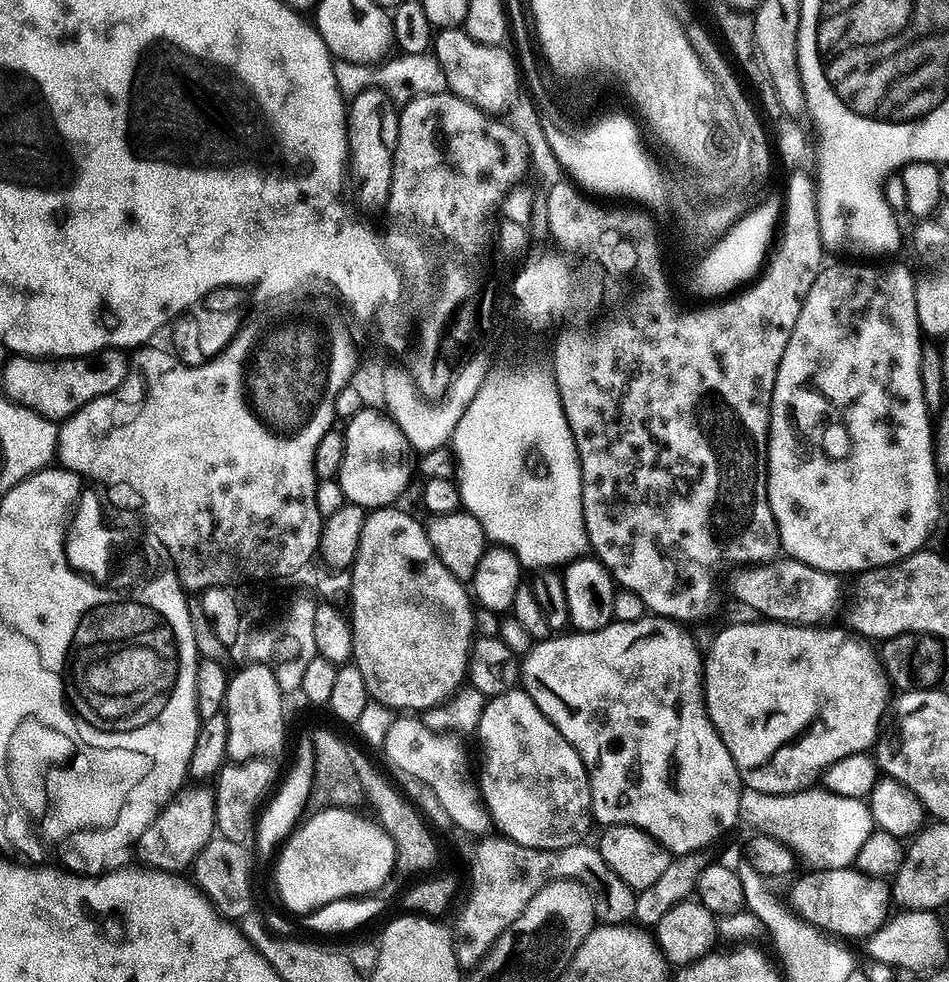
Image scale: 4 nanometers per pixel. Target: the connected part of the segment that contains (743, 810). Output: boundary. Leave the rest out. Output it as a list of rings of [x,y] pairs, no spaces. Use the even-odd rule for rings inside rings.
[[[744,788],[740,794],[740,820],[748,823],[750,827],[761,836],[773,836],[787,844],[804,861],[810,863],[813,869],[821,868],[846,868],[855,861],[858,850],[866,838],[874,831],[872,815],[867,803],[863,799],[855,800],[845,796],[836,796],[833,792],[819,790],[801,790],[787,792],[785,796],[775,796],[759,792],[753,788]]]

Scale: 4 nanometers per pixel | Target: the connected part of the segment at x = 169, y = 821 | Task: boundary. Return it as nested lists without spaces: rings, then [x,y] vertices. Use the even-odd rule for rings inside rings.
[[[208,786],[200,790],[179,793],[154,818],[149,828],[144,829],[134,845],[134,852],[143,867],[158,873],[180,874],[195,860],[201,850],[213,839],[216,832],[216,797]],[[164,852],[168,860],[164,860]]]

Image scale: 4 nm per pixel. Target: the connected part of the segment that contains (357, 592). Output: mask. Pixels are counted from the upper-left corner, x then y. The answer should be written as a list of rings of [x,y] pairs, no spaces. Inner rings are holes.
[[[400,506],[369,511],[364,517],[358,554],[351,569],[352,660],[362,670],[366,690],[375,703],[391,710],[420,714],[423,708],[451,701],[461,691],[460,683],[470,672],[470,661],[477,635],[474,600],[469,589],[442,566],[430,546],[427,527],[419,524]]]

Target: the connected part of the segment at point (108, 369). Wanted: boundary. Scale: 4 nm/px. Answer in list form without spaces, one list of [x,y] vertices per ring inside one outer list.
[[[105,350],[93,352],[91,356],[63,358],[12,354],[2,366],[2,391],[16,404],[36,411],[47,419],[64,422],[69,416],[75,416],[78,410],[82,410],[86,402],[94,402],[106,394],[116,392],[118,386],[124,384],[129,367],[129,357],[120,350]]]

